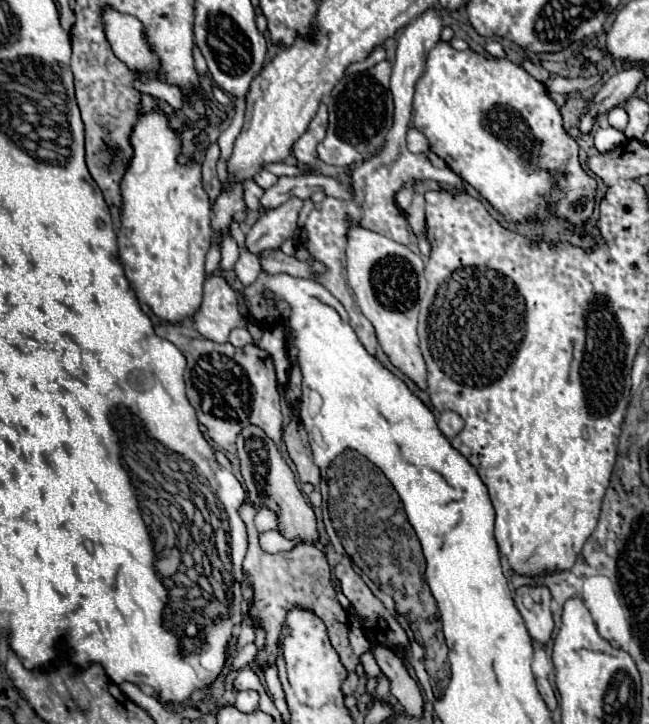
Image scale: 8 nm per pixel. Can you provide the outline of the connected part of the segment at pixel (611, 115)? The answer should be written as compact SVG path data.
M613 107L613 109L607 113L607 121L609 121L615 129L623 131L625 125L627 125L627 113L623 111L623 107Z

